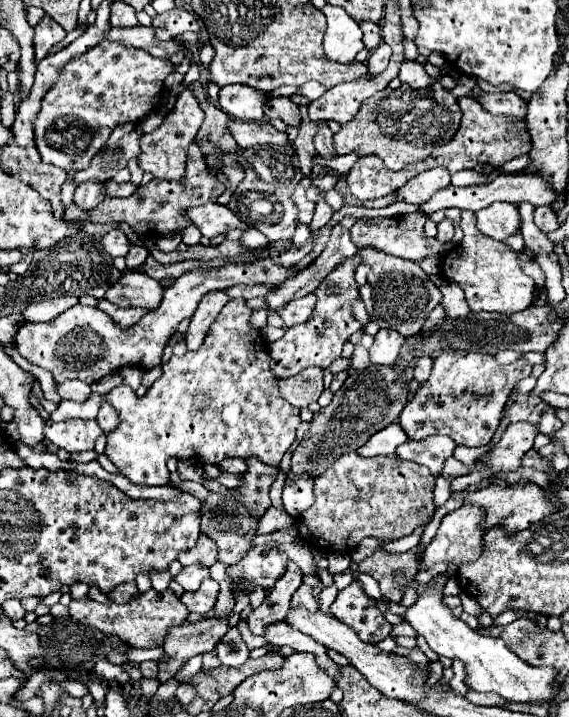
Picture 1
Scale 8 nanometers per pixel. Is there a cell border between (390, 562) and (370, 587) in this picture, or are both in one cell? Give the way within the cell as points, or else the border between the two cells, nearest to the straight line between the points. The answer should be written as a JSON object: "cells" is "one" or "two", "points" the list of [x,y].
{"cells":"two","points":[[358,565],[359,571],[361,573],[367,574],[368,576],[373,577],[375,581],[377,581],[381,593],[383,594],[383,597]]}

